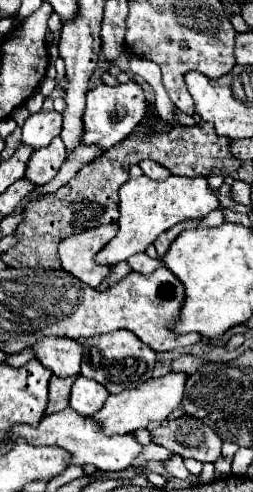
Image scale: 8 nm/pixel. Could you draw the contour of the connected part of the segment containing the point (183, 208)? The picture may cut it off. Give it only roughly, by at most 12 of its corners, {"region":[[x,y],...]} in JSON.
{"region":[[131,177],[117,235],[97,253],[115,265],[163,231],[219,209],[207,177]]}

